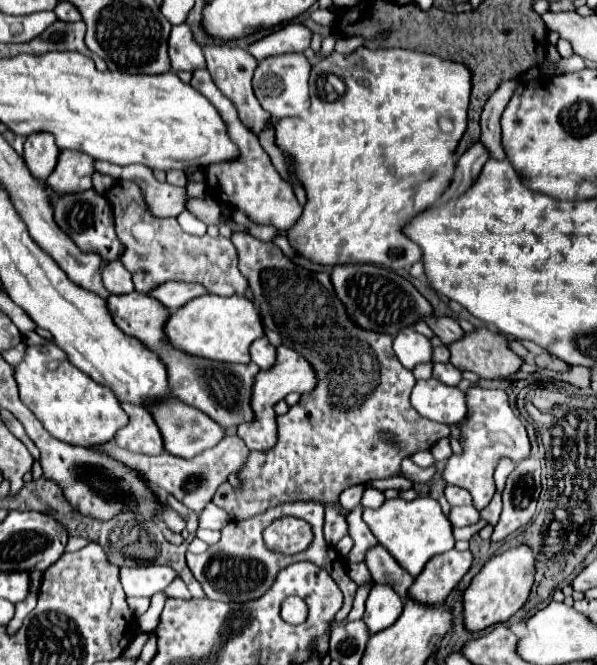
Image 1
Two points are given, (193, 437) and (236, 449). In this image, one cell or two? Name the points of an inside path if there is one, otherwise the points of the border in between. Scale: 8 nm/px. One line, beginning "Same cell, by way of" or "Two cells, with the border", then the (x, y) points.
Two cells, with the border (164, 452), (176, 455), (177, 457), (192, 459), (203, 451), (218, 445), (226, 435)

